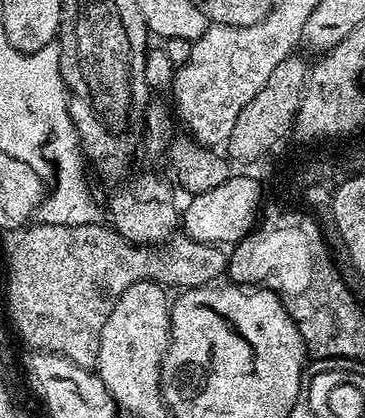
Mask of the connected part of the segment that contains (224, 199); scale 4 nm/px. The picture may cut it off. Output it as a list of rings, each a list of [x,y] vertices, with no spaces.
[[[230,176],[226,182],[221,183],[220,187],[189,198],[190,202],[187,203],[186,209],[184,205],[180,213],[181,228],[187,237],[197,241],[221,243],[226,247],[233,246],[256,224],[256,218],[259,216],[258,189],[260,185],[257,181]]]

